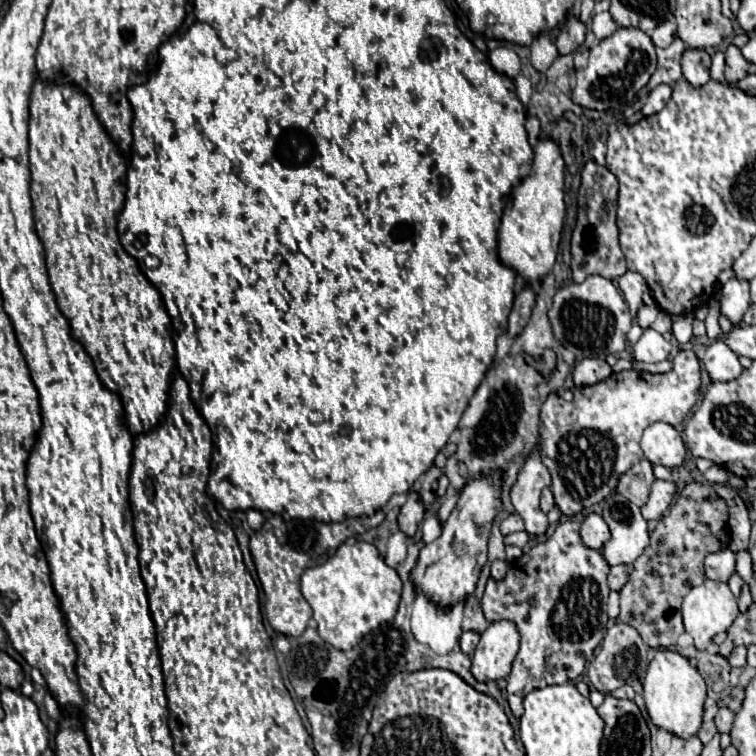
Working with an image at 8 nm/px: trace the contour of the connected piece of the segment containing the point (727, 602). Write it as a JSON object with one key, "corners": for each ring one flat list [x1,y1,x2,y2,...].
{"corners":[[705,579,703,584,693,586,689,590,689,594,683,598,683,624,685,624,685,630,693,636,695,646,699,650,709,648,711,638,719,632,725,632,733,624,733,620,739,614,739,608,735,602,737,602,735,596,731,594,728,584,724,582]]}

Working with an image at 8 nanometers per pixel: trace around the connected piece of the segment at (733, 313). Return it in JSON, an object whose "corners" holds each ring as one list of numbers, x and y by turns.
{"corners":[[731,278,727,284,721,286,721,314,725,314,731,324,739,324,743,312,749,306,749,282]]}

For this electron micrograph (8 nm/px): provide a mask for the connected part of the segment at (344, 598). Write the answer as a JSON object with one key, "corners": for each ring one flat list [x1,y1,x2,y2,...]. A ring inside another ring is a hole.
{"corners":[[343,542,325,564,307,568,301,576,301,592,313,608,319,636,339,650,351,650,367,632,391,620,397,614,401,590,401,578,369,542]]}

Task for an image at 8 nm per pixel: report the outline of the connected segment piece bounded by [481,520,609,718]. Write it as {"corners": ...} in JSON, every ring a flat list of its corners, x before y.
{"corners":[[561,520,549,538,533,546,529,552,525,552,519,560,511,564,509,574,501,582,495,582,491,578,487,582,487,588,481,600,485,618,491,622,497,622,503,618,513,620,521,634,521,648,513,660,513,670,507,676,507,702,515,718,523,716,523,698,531,690,545,688,549,684,565,684,575,680,583,672,585,662,593,656,593,650,597,648,597,644,603,640,605,628,607,628,609,564,599,552,583,546,579,530,581,530,579,522]]}

